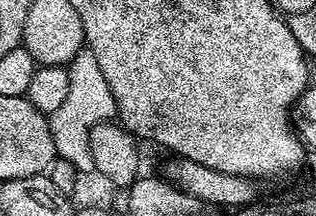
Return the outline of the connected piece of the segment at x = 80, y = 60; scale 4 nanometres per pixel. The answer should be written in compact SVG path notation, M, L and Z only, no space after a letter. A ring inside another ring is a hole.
M83 47L67 64L68 94L63 104L50 115L50 128L54 152L59 160L64 159L70 163L76 171L91 171L93 165L90 153L90 131L94 126L111 121L117 116L115 109L115 97L108 86L108 81L101 72L100 64L96 62L96 55Z

